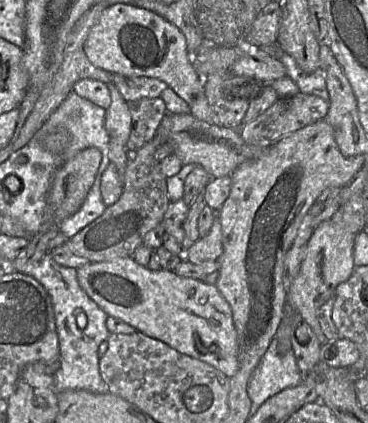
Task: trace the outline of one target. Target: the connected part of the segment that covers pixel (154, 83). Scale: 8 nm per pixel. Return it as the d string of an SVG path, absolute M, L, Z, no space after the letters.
M113 74L112 83L126 102L160 97L161 93L168 87L165 82L157 78L121 74Z

